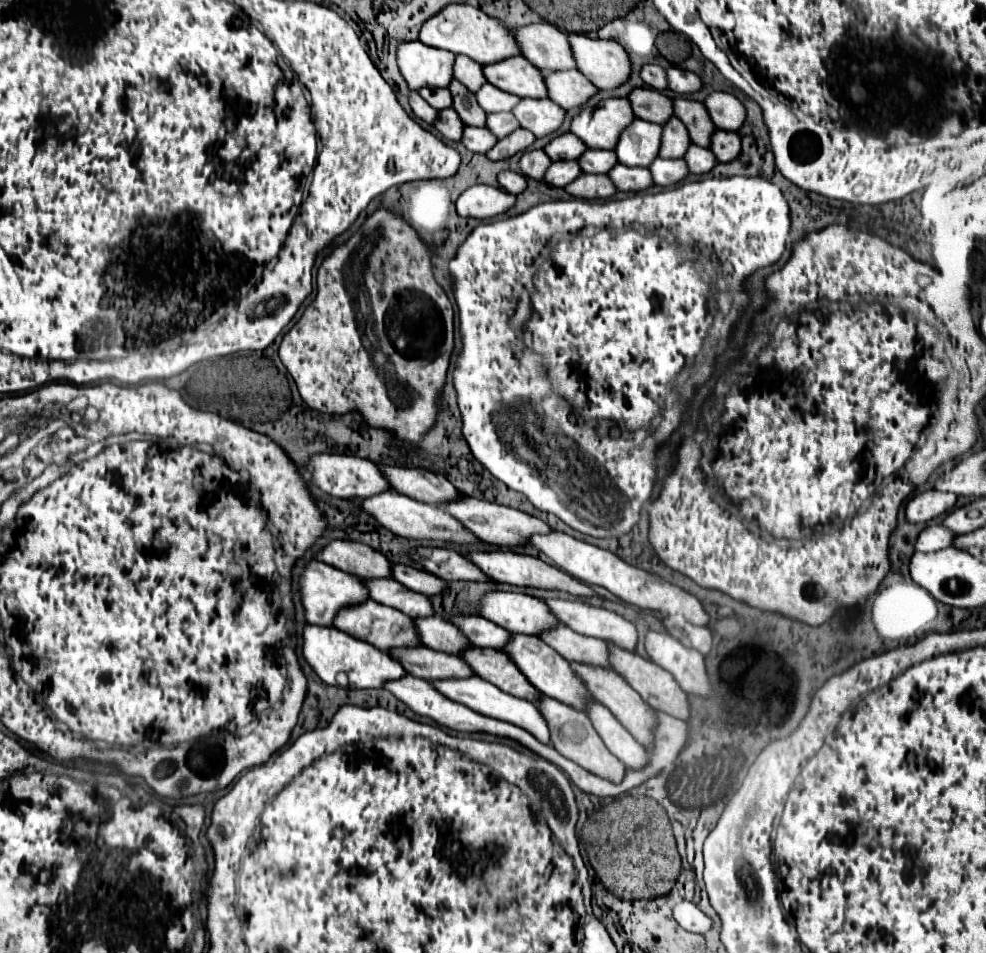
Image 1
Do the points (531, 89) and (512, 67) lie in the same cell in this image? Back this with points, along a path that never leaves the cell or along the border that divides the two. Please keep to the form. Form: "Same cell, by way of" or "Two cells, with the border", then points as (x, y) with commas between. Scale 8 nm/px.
Same cell, by way of (520, 76)

